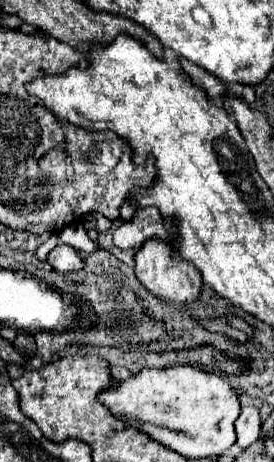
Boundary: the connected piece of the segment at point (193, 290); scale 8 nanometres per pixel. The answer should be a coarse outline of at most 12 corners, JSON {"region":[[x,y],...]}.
{"region":[[149,238],[135,254],[139,282],[157,298],[189,304],[201,274],[173,246]]}

